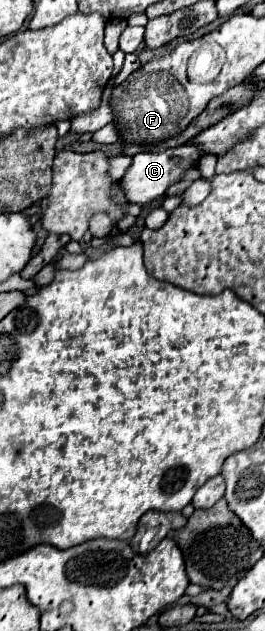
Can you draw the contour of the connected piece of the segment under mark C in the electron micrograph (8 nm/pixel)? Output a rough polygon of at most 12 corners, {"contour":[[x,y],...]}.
{"contour":[[195,143],[143,151],[121,179],[131,203],[163,197],[203,157]]}

